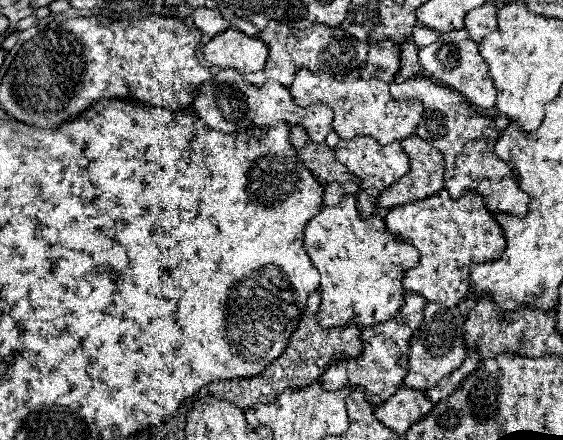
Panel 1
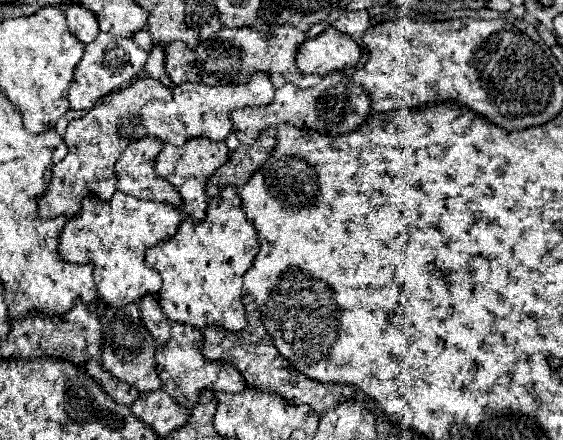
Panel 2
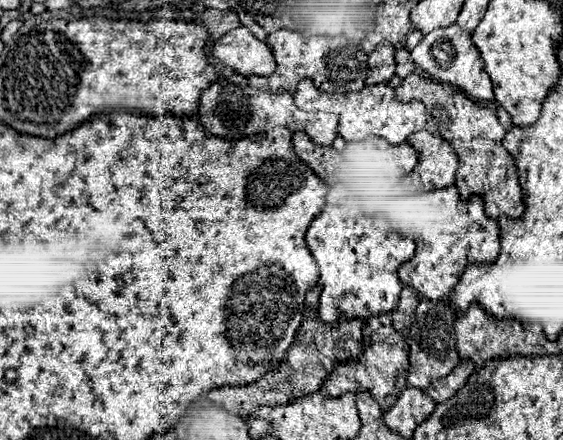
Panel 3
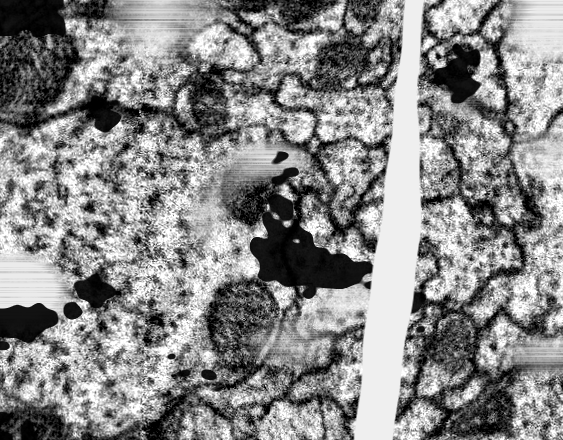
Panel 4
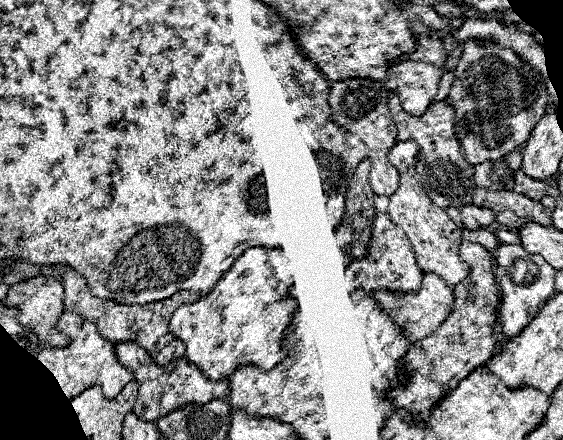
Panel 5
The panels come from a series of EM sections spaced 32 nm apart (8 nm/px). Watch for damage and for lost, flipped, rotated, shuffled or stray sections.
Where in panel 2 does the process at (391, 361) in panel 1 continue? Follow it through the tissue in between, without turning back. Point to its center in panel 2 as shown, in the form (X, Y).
(184, 372)

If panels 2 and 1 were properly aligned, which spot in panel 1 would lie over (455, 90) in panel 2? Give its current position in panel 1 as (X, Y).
(107, 90)

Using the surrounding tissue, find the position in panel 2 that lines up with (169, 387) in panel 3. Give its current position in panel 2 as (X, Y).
(394, 383)

